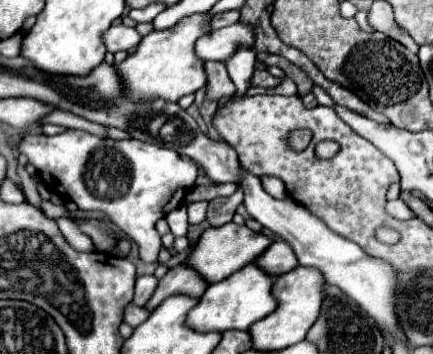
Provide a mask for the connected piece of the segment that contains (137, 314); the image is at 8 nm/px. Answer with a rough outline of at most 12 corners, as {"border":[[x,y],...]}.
{"border":[[135,304],[125,308],[123,320],[129,326],[139,326],[149,312]]}

